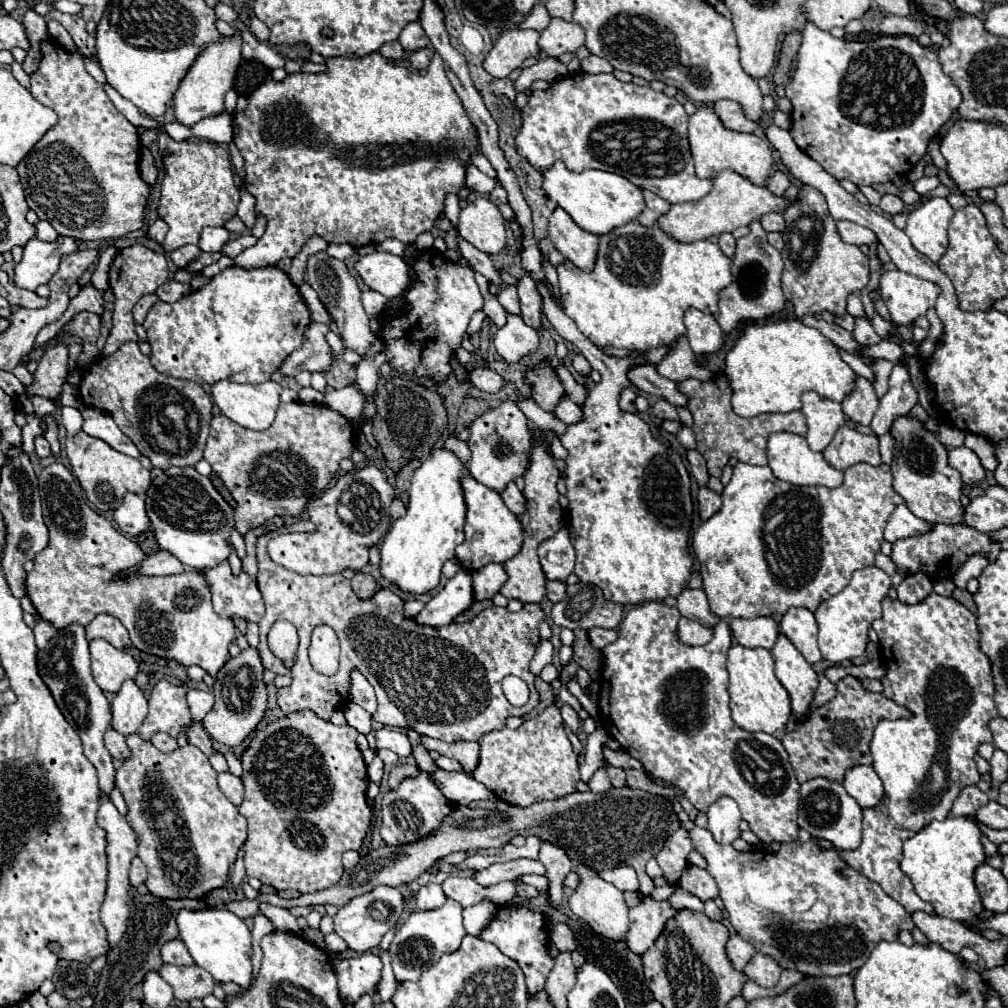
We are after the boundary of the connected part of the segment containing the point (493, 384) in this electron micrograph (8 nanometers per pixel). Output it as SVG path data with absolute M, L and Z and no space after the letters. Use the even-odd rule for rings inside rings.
M482 367L482 369L474 369L472 375L470 375L470 381L474 387L478 387L480 391L486 391L486 393L498 393L506 381L500 373L488 369L488 367Z

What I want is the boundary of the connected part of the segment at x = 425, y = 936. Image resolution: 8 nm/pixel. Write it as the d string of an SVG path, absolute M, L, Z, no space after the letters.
M446 899L440 909L434 911L414 911L408 915L406 923L396 931L394 941L390 943L392 969L398 981L418 981L418 977L436 965L444 953L454 953L460 947L466 929L462 925L462 905L454 899Z

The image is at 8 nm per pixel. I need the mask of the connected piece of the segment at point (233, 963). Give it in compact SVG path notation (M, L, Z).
M226 909L206 911L180 911L178 913L180 939L188 947L196 965L206 969L214 981L232 981L242 989L250 989L252 983L252 935L246 923Z

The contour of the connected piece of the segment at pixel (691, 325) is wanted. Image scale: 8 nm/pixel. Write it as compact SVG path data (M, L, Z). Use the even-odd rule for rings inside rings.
M688 309L686 317L684 317L684 325L688 329L686 337L696 355L714 353L722 347L724 333L722 333L720 325L716 323L714 315L702 313L698 309Z

